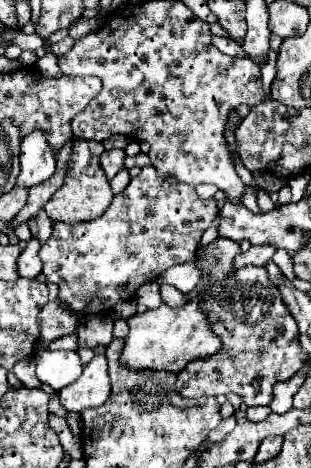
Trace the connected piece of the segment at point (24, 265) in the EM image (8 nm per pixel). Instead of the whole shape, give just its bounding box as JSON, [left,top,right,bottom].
[16,240,42,278]

